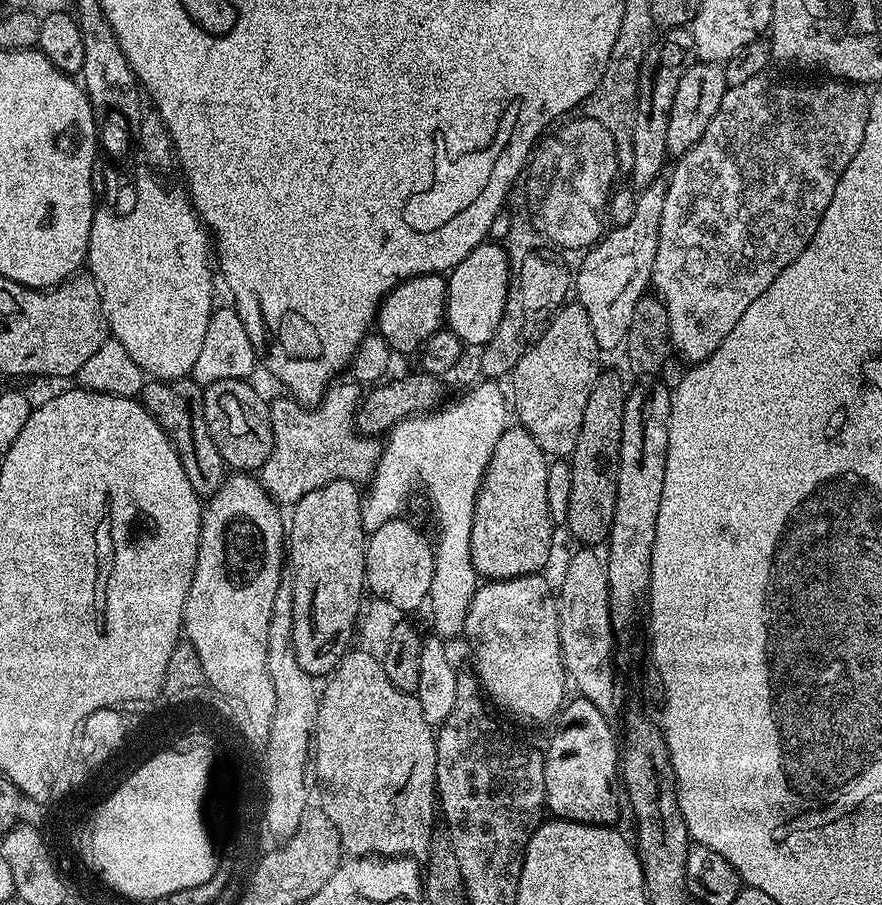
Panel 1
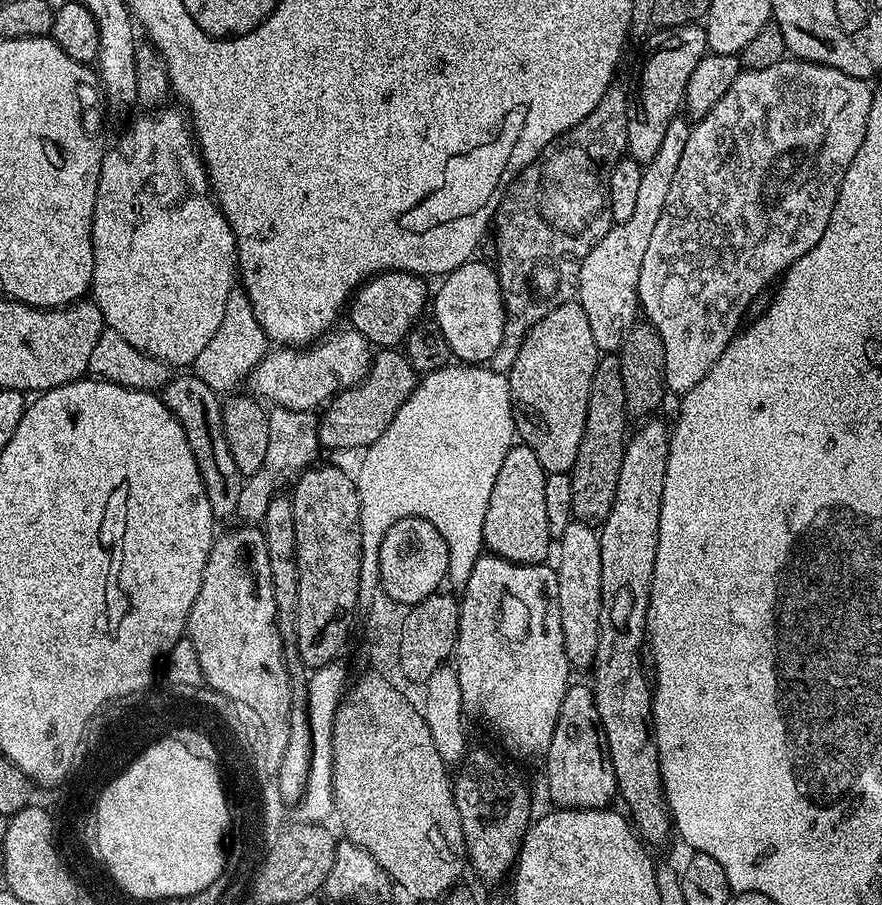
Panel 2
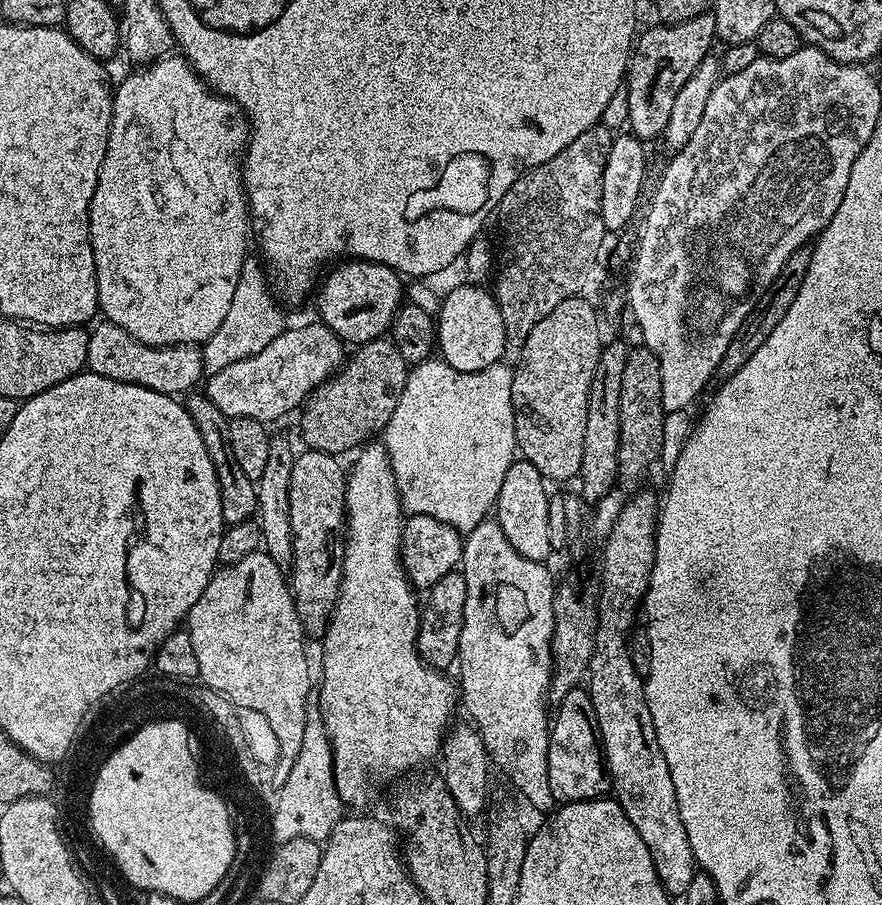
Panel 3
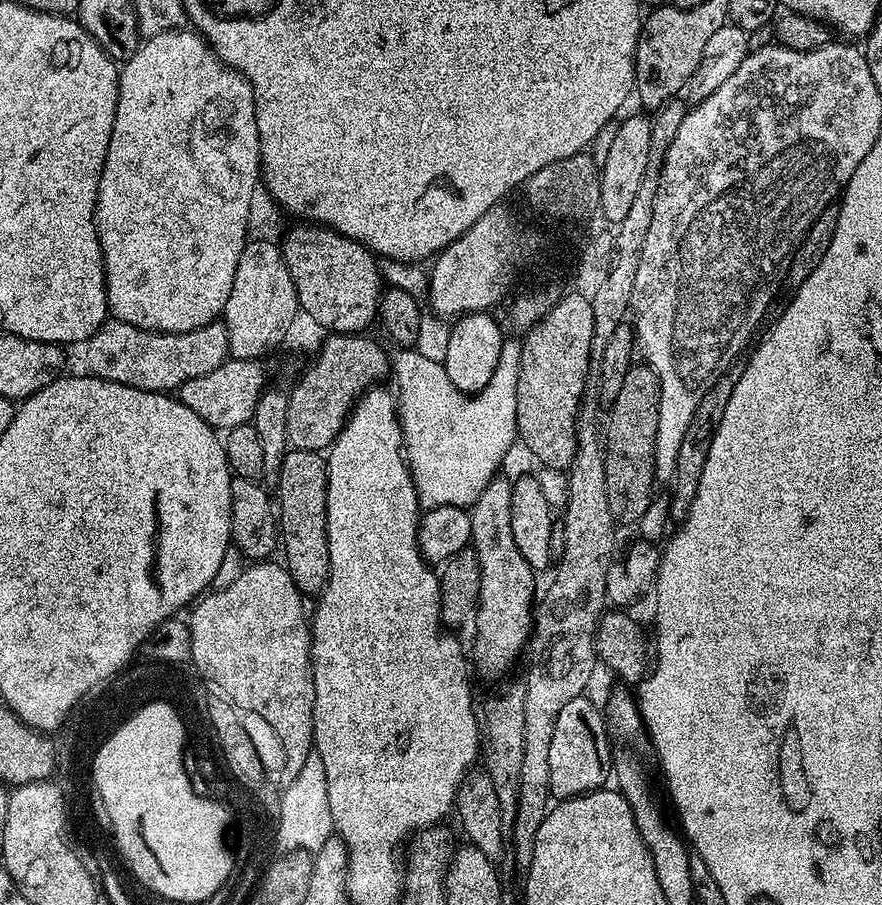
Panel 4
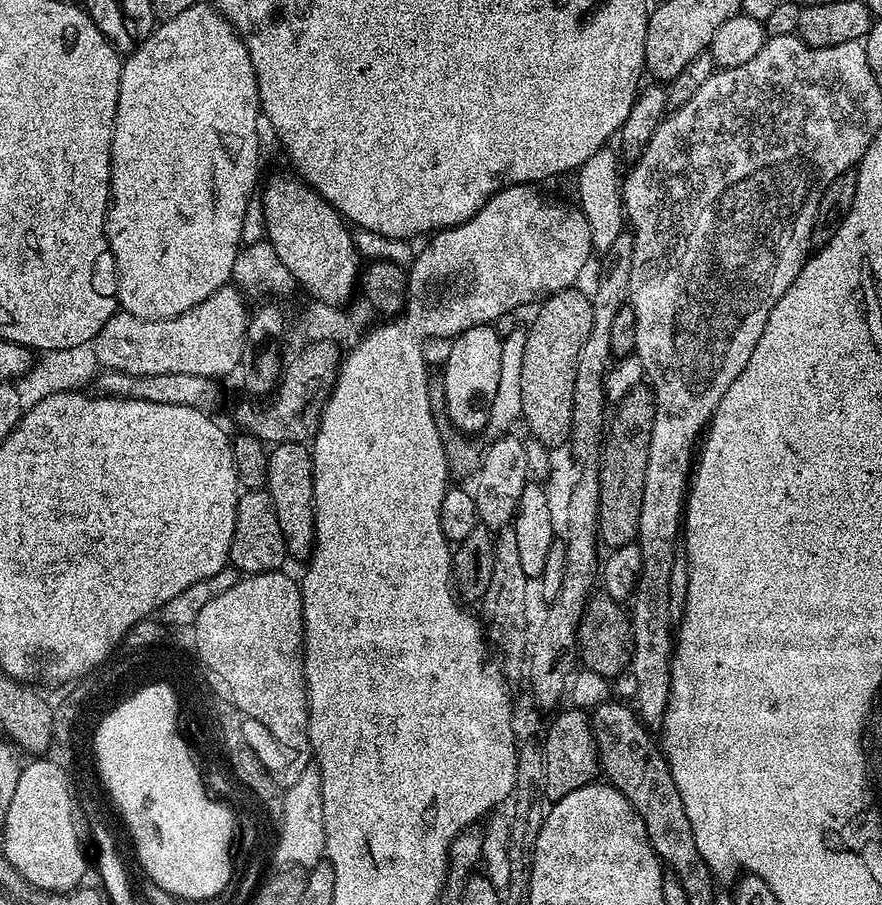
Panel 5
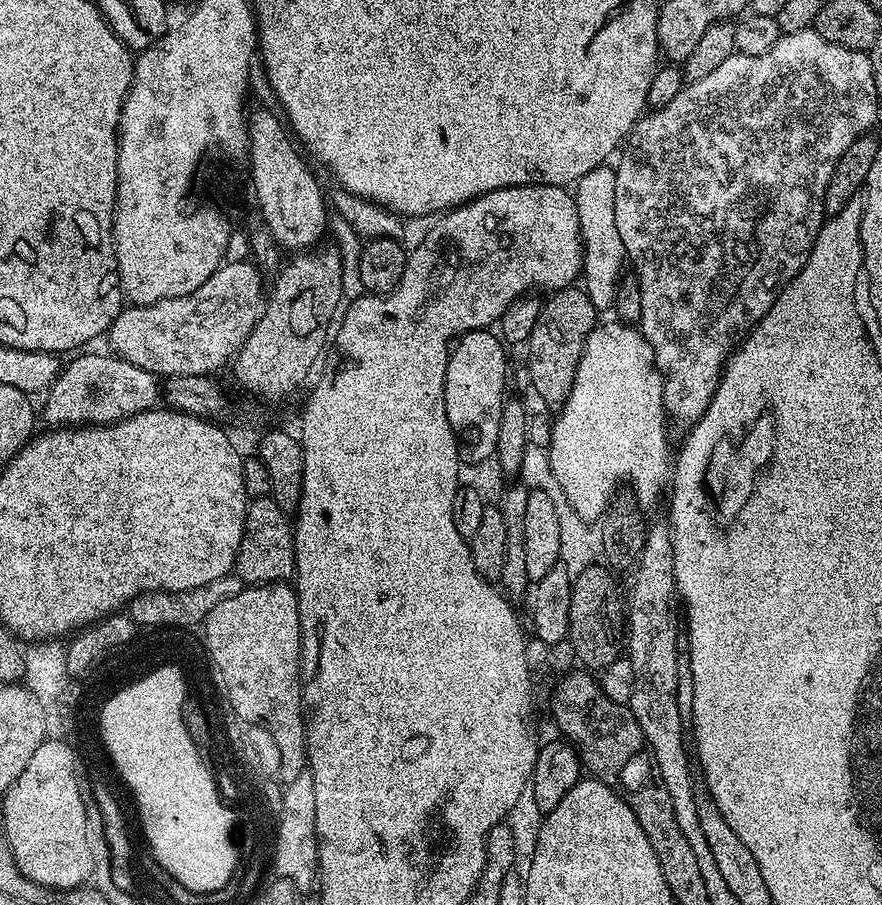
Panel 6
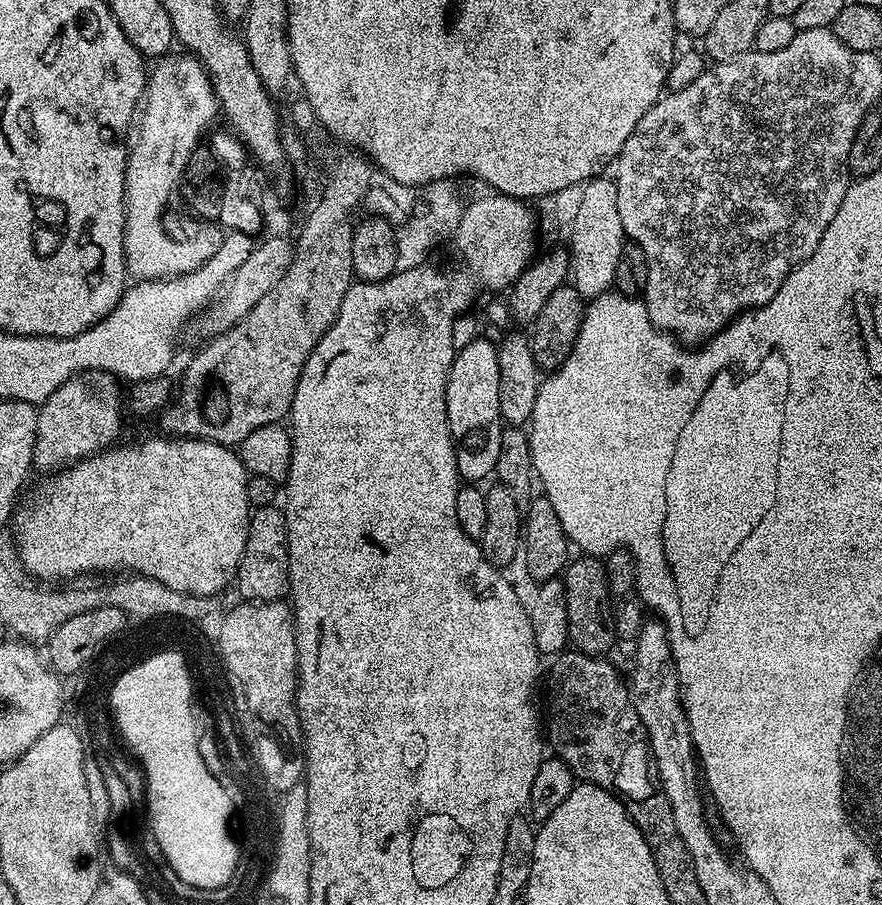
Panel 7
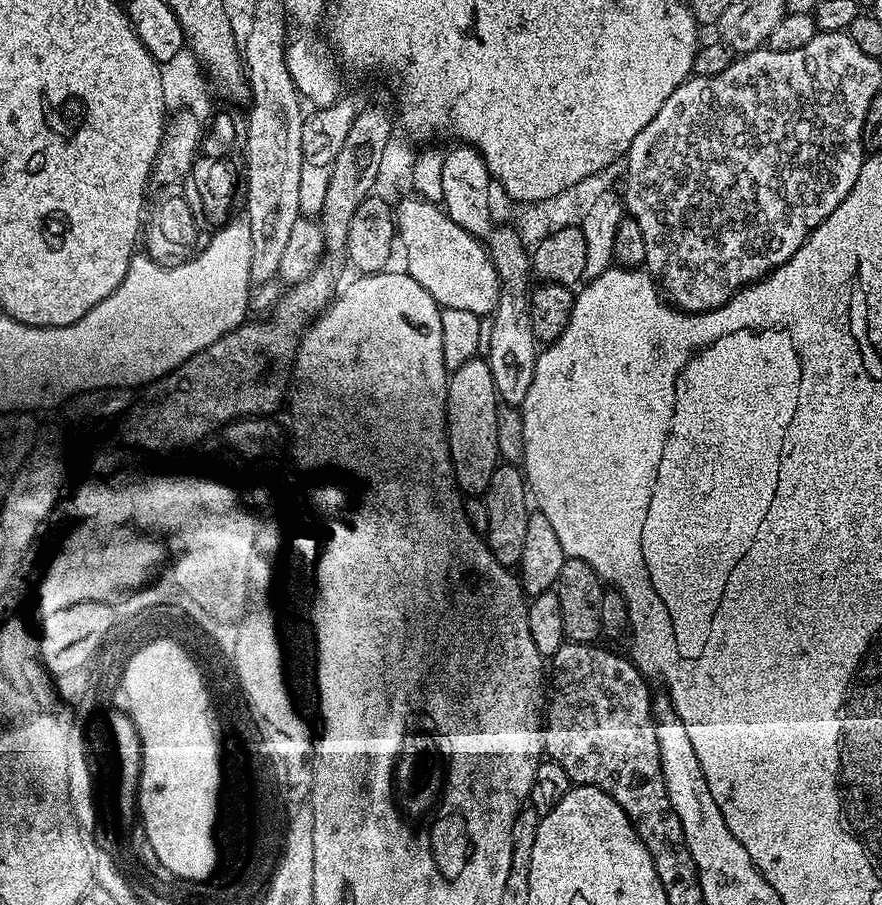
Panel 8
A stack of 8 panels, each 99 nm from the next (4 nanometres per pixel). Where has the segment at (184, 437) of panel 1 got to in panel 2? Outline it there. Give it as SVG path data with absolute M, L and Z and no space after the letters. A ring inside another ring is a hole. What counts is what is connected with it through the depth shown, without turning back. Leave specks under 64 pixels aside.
M187 374L187 376L173 375L162 389L162 399L174 414L174 418L178 418L186 434L186 442L190 442L190 450L194 450L194 458L198 462L198 470L206 486L206 498L210 498L213 517L217 521L233 519L237 515L238 498L241 497L246 477L238 470L234 454L230 454L230 446L224 437L220 413L221 397L216 390L206 386L201 378Z

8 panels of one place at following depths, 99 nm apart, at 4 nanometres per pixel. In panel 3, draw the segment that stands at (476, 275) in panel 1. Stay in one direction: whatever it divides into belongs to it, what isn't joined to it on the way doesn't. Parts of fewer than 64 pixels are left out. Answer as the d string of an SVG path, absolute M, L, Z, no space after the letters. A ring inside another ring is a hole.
M460 284L443 293L436 320L436 335L439 355L444 363L454 366L454 370L477 372L504 359L506 326L502 310L491 291L488 289L487 292L476 284Z

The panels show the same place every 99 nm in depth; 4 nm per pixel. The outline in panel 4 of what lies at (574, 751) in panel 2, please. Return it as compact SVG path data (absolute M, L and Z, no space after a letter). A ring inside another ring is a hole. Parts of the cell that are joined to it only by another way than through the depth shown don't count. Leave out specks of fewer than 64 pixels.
M587 695L574 698L562 706L558 722L554 722L554 739L550 742L550 786L549 793L557 801L570 800L573 796L584 796L588 792L599 792L609 783L614 768L614 752L608 745L610 733L606 717Z

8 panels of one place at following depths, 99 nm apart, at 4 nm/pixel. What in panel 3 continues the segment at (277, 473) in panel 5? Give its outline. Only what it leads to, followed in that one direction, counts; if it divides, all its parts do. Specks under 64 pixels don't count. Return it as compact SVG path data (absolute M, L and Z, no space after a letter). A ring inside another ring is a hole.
M304 450L297 455L294 470L290 470L290 587L298 618L309 637L323 637L328 629L328 619L332 617L344 573L346 468L340 462L328 452Z

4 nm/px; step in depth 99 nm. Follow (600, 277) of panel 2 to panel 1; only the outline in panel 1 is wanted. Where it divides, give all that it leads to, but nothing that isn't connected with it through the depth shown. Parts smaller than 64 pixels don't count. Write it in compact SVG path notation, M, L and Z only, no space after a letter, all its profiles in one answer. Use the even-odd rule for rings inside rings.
M657 178L650 186L639 189L634 206L634 215L630 222L615 225L612 233L601 235L596 245L588 249L584 255L582 266L576 275L574 289L575 299L584 307L586 315L590 318L590 330L594 330L594 338L602 350L608 348L619 349L626 338L626 330L630 330L630 317L634 314L634 306L649 291L654 270L654 258L658 250L658 234L662 222L662 206L666 206L668 193L668 180Z

